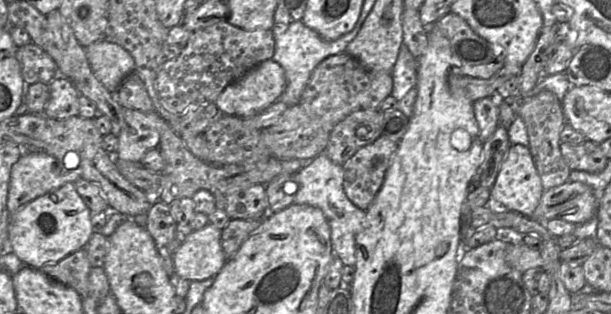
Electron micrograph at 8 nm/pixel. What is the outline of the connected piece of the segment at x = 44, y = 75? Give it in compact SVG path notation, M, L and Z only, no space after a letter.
M30 43L20 46L16 58L21 66L21 74L27 85L34 83L49 84L59 76L55 61L38 45Z

